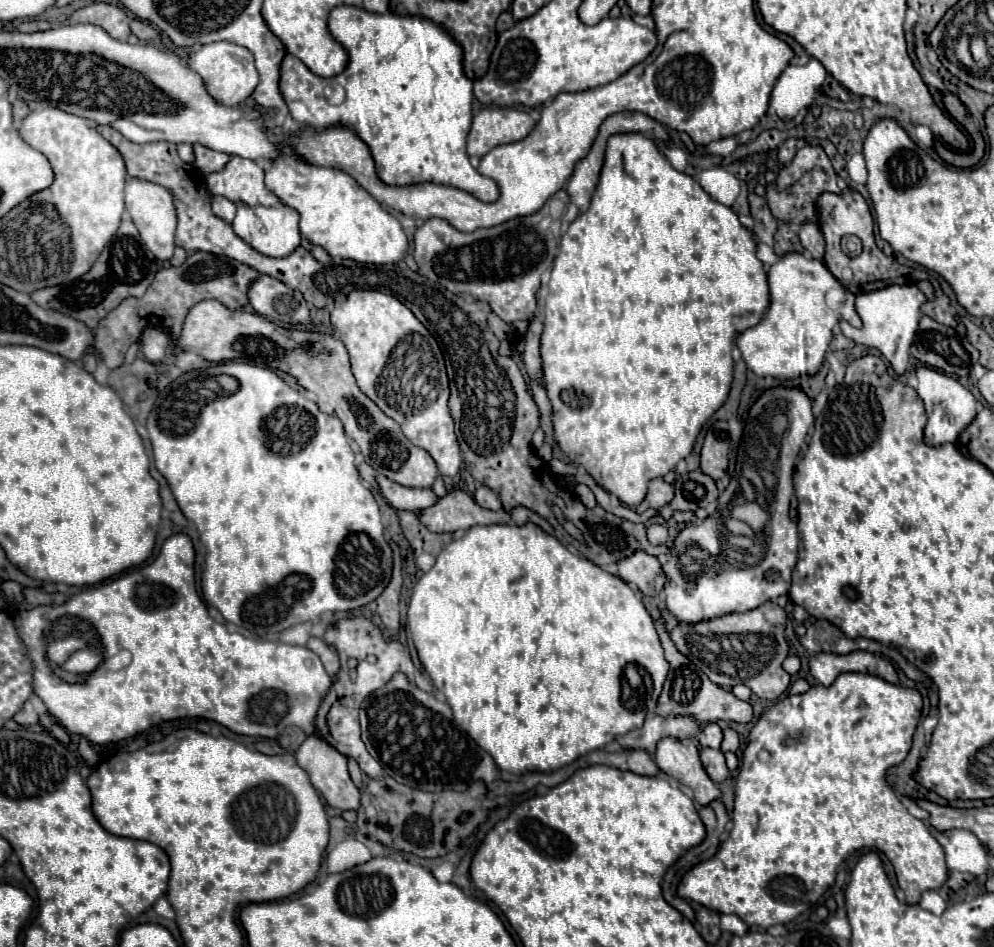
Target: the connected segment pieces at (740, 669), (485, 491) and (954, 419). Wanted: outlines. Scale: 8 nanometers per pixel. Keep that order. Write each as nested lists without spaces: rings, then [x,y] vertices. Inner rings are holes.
[[[764,603],[752,611],[746,613],[728,613],[722,617],[714,617],[708,621],[698,621],[698,623],[678,623],[670,631],[670,639],[674,641],[676,649],[686,655],[698,669],[702,669],[710,681],[724,689],[732,689],[734,685],[746,685],[750,687],[760,699],[778,699],[782,693],[788,691],[790,687],[790,675],[782,669],[782,661],[788,657],[788,643],[784,637],[784,627],[786,627],[786,613],[780,605],[776,603]]]
[[[478,487],[476,493],[474,493],[474,499],[478,505],[486,507],[486,509],[492,509],[492,511],[498,511],[502,509],[502,503],[500,503],[500,497],[496,491],[488,489],[488,487]]]
[[[920,366],[916,369],[918,385],[917,393],[920,393],[924,405],[926,405],[926,413],[928,413],[928,423],[926,423],[926,431],[924,431],[924,441],[928,445],[942,445],[942,443],[954,443],[958,439],[958,435],[964,431],[966,425],[970,425],[970,421],[976,415],[976,399],[974,395],[962,387],[956,379],[950,379],[938,371]]]

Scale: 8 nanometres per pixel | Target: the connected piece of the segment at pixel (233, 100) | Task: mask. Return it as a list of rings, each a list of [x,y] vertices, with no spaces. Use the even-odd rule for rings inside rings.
[[[230,41],[202,45],[194,53],[190,53],[188,65],[192,71],[202,75],[202,79],[206,81],[208,93],[224,105],[238,105],[246,101],[258,85],[258,71],[254,67],[254,55],[246,47],[230,43]]]

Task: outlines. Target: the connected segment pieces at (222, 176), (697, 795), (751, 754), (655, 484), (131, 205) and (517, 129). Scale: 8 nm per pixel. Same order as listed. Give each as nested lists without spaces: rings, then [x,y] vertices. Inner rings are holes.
[[[231,156],[220,173],[210,173],[206,177],[206,183],[212,195],[222,195],[230,201],[244,201],[248,207],[280,205],[280,199],[266,189],[264,169],[256,161],[244,157]]]
[[[664,737],[656,743],[654,753],[656,765],[670,777],[674,777],[680,785],[694,793],[694,799],[700,805],[706,805],[714,799],[720,799],[720,789],[706,773],[700,751],[692,739],[680,741],[674,737]]]
[[[842,673],[842,675],[838,675],[834,685],[830,685],[830,687],[816,685],[816,687],[810,687],[802,695],[788,695],[786,699],[776,703],[772,709],[762,713],[762,717],[758,719],[758,723],[750,731],[750,743],[744,749],[744,757],[742,757],[742,765],[740,765],[740,773],[738,773],[738,783],[736,783],[736,799],[734,799],[734,813],[732,813],[734,827],[730,831],[730,837],[712,859],[694,865],[682,877],[682,881],[678,885],[678,895],[684,899],[690,899],[690,901],[696,901],[708,909],[714,909],[718,913],[738,915],[746,925],[758,925],[758,927],[768,929],[772,925],[792,921],[794,917],[804,913],[810,905],[814,905],[822,897],[822,893],[834,883],[838,865],[852,851],[858,851],[862,847],[874,847],[890,859],[890,863],[896,869],[898,885],[906,895],[906,903],[916,905],[924,891],[940,889],[948,879],[948,867],[946,867],[946,857],[944,857],[942,845],[934,839],[930,829],[920,819],[916,819],[908,813],[908,809],[900,803],[900,799],[896,797],[894,789],[890,787],[890,783],[886,779],[888,769],[894,765],[900,765],[906,759],[906,755],[912,747],[912,735],[914,735],[914,729],[920,721],[920,715],[922,715],[922,695],[916,689],[886,683],[884,679],[878,679],[876,675],[868,675],[868,673]]]
[[[654,479],[648,485],[648,495],[646,499],[638,505],[636,513],[644,513],[646,509],[660,509],[666,503],[670,503],[674,497],[674,489],[672,485],[668,485],[664,479]]]
[[[128,179],[126,183],[126,211],[138,227],[144,243],[150,247],[156,259],[166,261],[174,255],[174,233],[176,233],[176,207],[174,195],[170,189],[144,181],[144,179]]]
[[[482,109],[474,121],[468,135],[468,155],[484,157],[490,149],[506,143],[514,143],[524,139],[536,121],[518,109]]]

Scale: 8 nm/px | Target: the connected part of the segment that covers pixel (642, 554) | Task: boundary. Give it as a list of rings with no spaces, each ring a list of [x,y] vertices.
[[[634,551],[634,555],[618,561],[618,575],[630,583],[636,585],[644,595],[656,597],[662,593],[666,577],[662,571],[662,565],[656,557],[648,555],[646,551]]]

